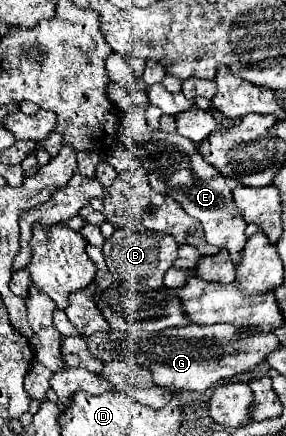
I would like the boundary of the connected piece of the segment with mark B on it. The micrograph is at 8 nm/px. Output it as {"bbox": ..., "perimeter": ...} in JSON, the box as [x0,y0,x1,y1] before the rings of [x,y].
{"bbox":[102,228,178,290],"perimeter":[[[116,228],[112,238],[108,238],[102,246],[108,270],[122,280],[126,286],[134,286],[136,290],[158,290],[164,282],[166,270],[178,258],[178,244],[172,236],[164,232],[152,230],[128,230]]]}

